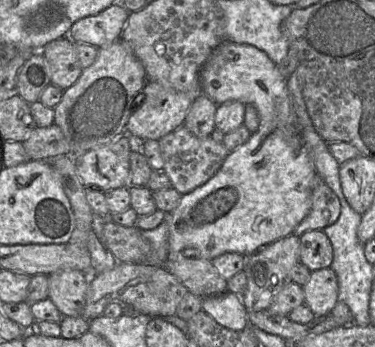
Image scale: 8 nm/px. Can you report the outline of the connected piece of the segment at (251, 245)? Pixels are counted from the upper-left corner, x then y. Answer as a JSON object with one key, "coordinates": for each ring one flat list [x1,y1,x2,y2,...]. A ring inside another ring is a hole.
{"coordinates":[[223,40,204,64,200,81,203,95,217,105,231,101,252,104,258,111,260,122,258,130,251,134,245,144,229,152,221,168,210,180,182,195,177,207,167,213,169,253,195,248,198,256,194,258,212,260,227,252,249,256,294,232,310,210,312,188,319,175,301,135,287,78,264,51,249,44]]}

